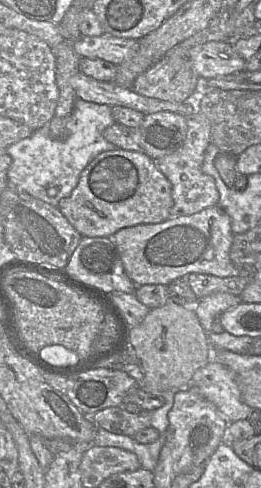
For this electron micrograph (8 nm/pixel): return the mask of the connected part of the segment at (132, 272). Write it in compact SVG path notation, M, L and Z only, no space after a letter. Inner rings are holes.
M213 206L189 216L170 218L157 224L139 224L119 229L112 236L124 271L137 286L164 285L189 274L236 277L241 271L231 262L233 242L230 217Z

